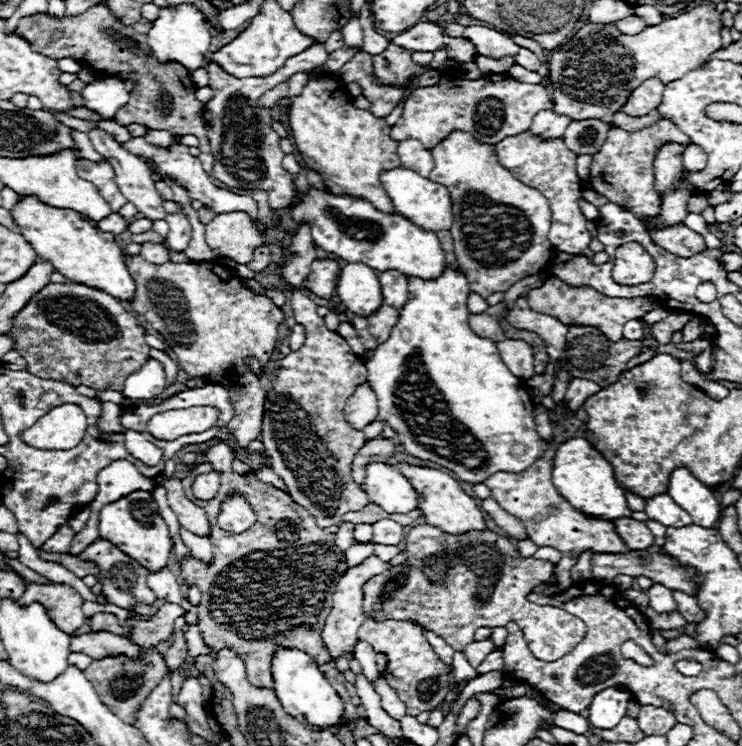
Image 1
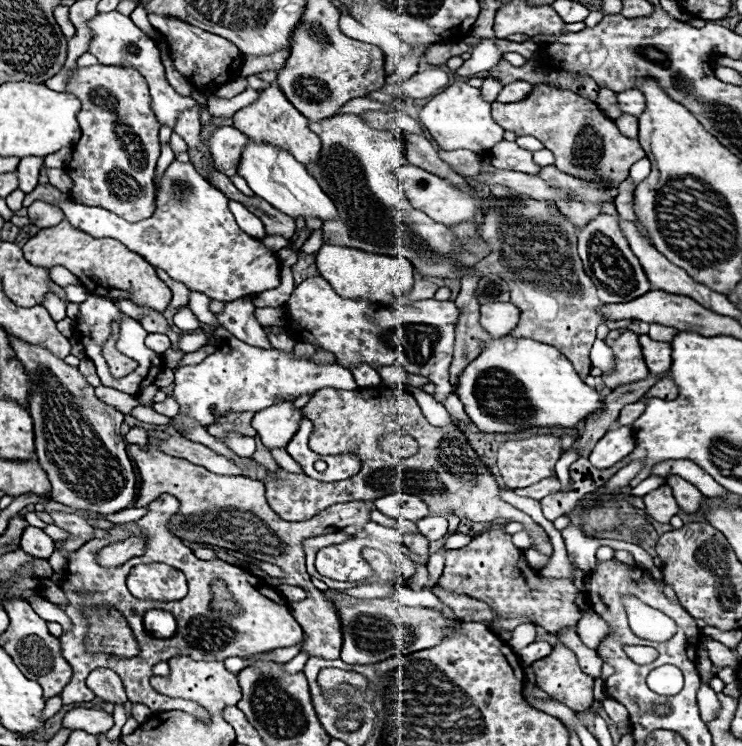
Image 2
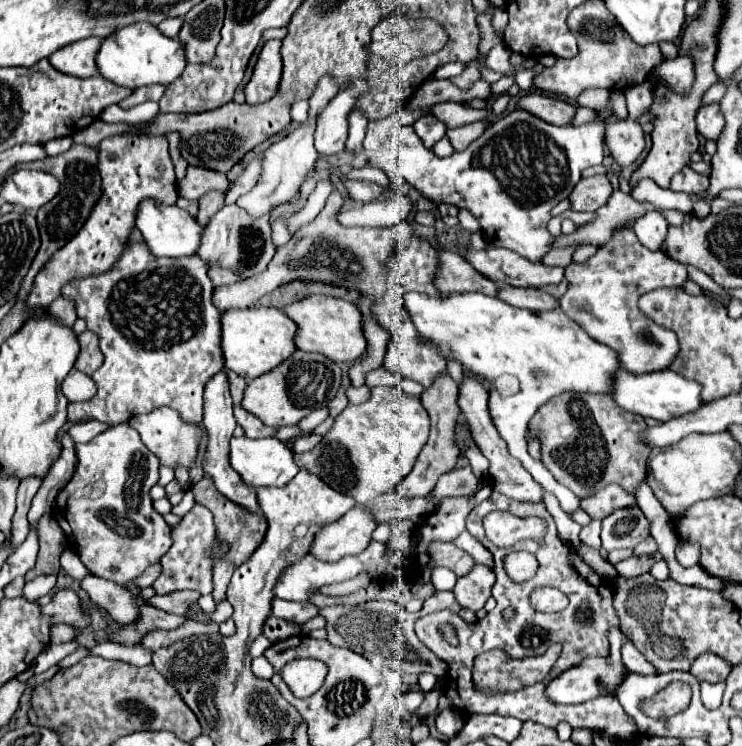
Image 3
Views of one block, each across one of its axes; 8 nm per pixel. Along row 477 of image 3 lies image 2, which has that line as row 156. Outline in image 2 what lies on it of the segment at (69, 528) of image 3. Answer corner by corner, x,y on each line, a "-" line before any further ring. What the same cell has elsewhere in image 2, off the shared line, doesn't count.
96,64
76,68
66,92
82,102
82,116
78,116
82,136
66,166
74,180
70,190
74,202
106,208
128,222
150,218
156,208
154,172
160,156
160,124
150,110
146,80
134,68

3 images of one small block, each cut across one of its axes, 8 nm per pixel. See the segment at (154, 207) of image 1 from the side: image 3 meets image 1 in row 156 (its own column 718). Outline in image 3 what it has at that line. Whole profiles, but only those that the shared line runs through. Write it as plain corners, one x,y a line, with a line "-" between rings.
710,104
710,106
704,106
700,108
698,116
696,116
696,122
698,122
698,132
706,138
706,140
718,140
718,136
722,134
722,128
724,128
724,116
718,108
718,104

